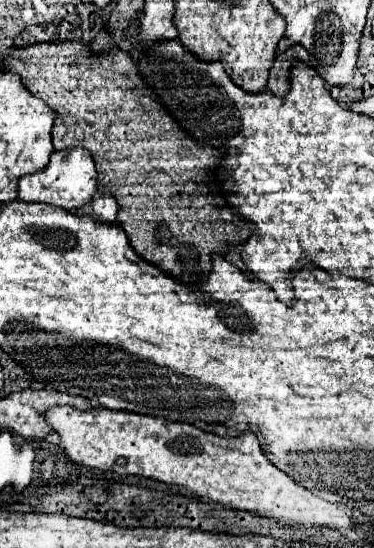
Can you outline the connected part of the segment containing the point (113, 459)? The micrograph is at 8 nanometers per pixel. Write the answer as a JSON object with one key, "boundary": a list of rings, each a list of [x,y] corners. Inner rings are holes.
{"boundary":[[[53,406],[43,416],[59,434],[65,454],[83,466],[115,470],[119,474],[139,474],[165,484],[189,488],[199,498],[247,510],[257,516],[317,530],[353,530],[353,518],[337,504],[319,498],[299,486],[285,472],[277,470],[263,454],[253,432],[245,430],[233,438],[203,432],[185,422],[171,422],[135,412],[113,412],[109,408],[79,410],[73,406]]]}

